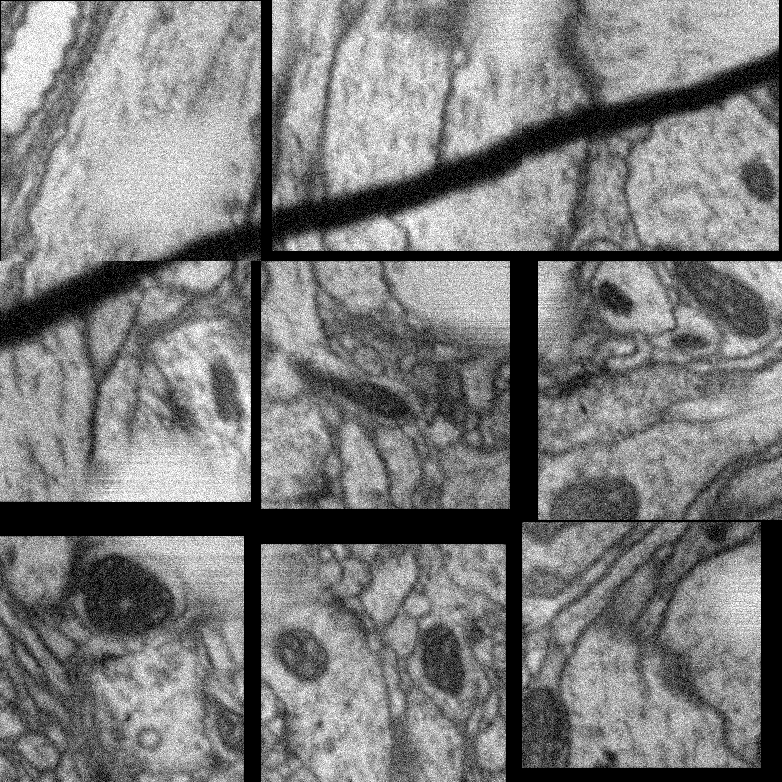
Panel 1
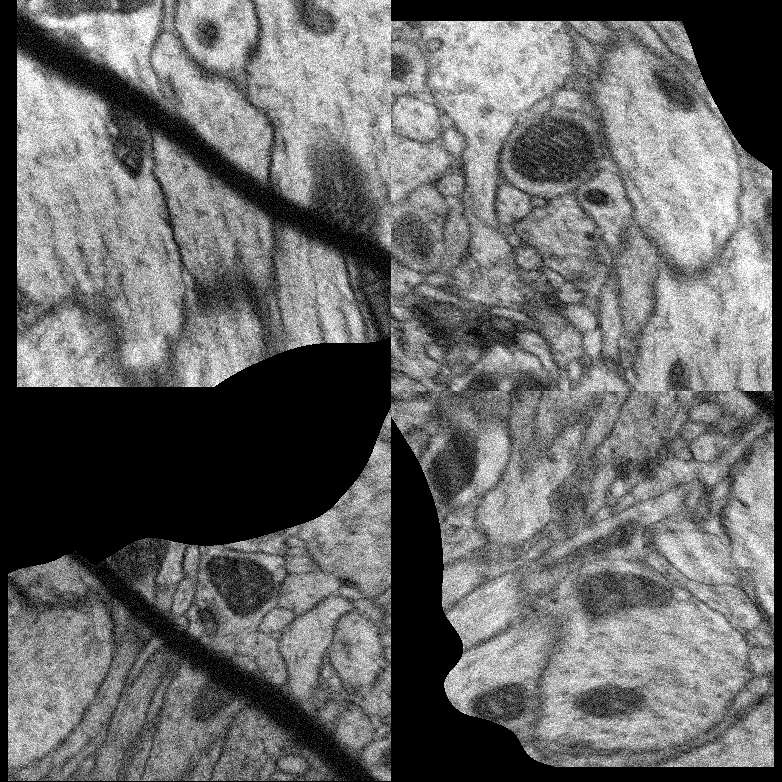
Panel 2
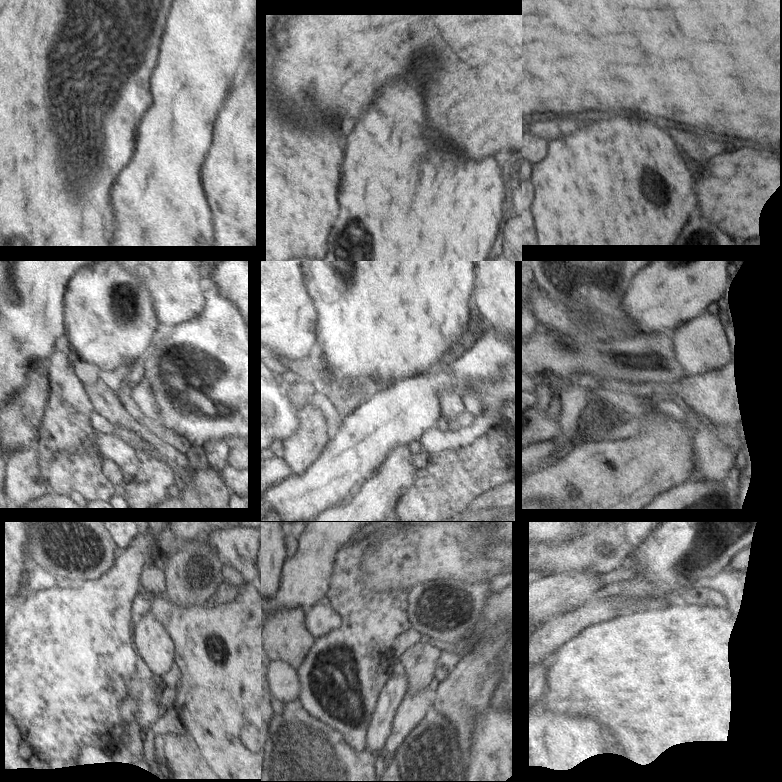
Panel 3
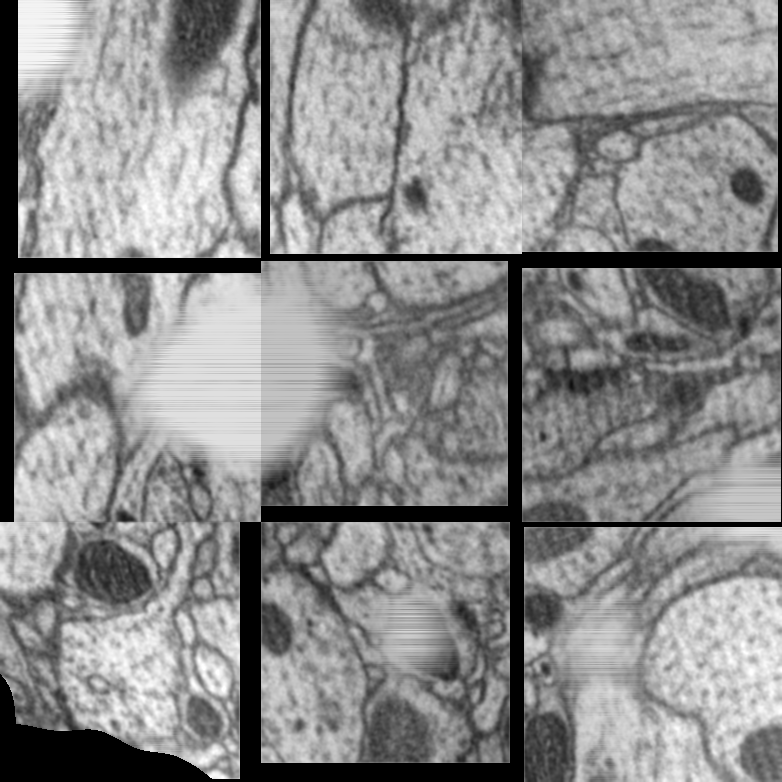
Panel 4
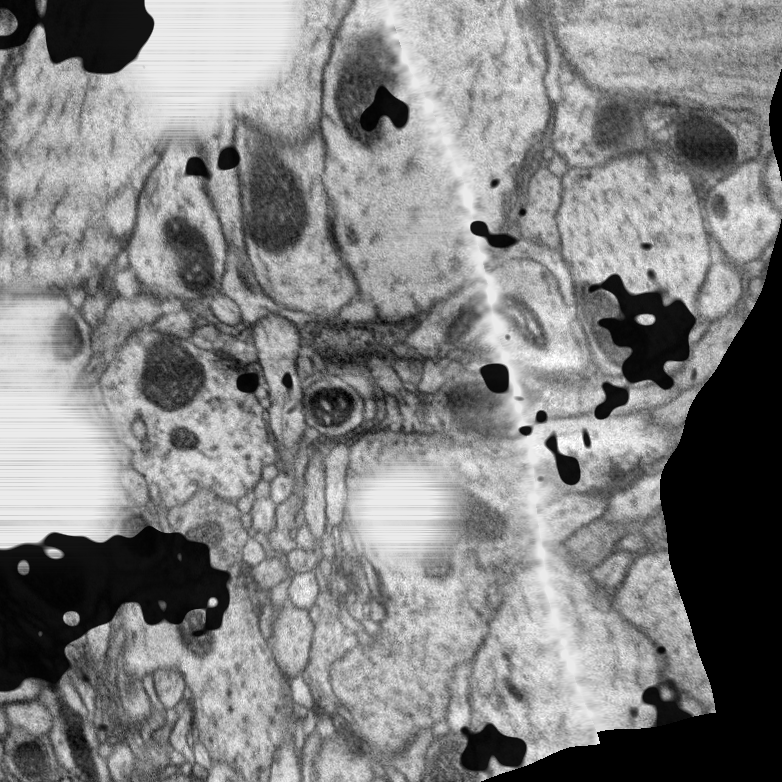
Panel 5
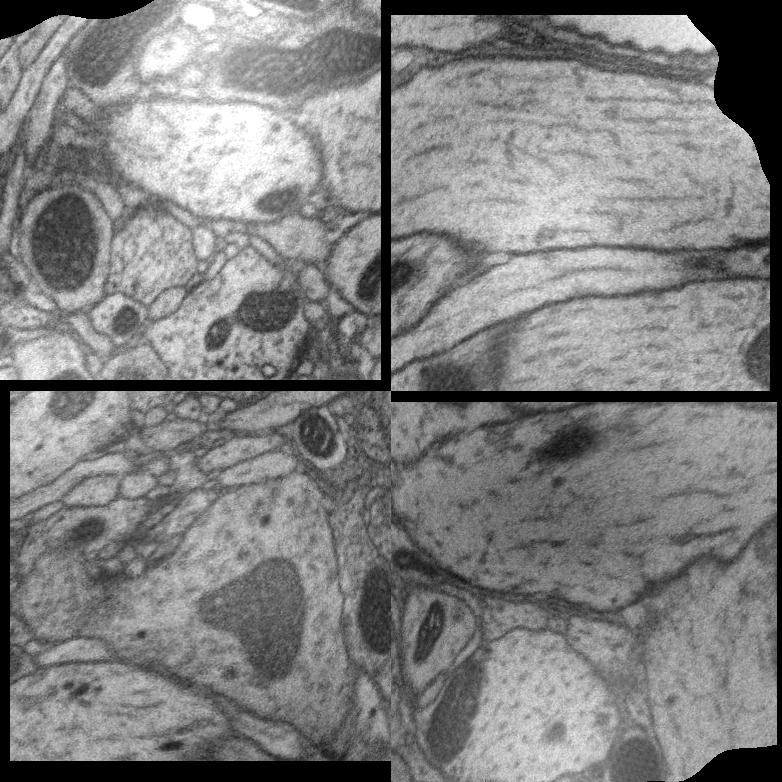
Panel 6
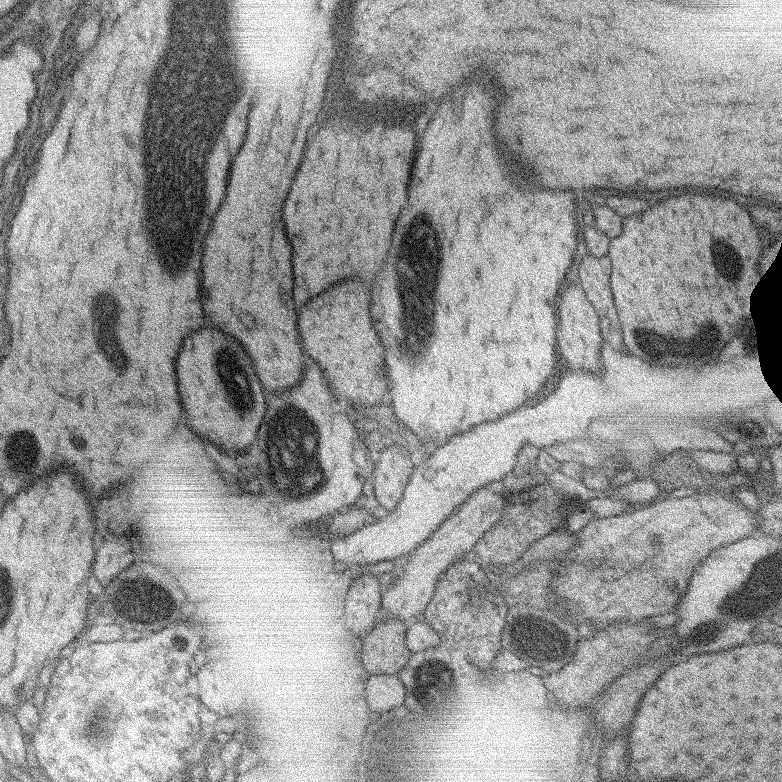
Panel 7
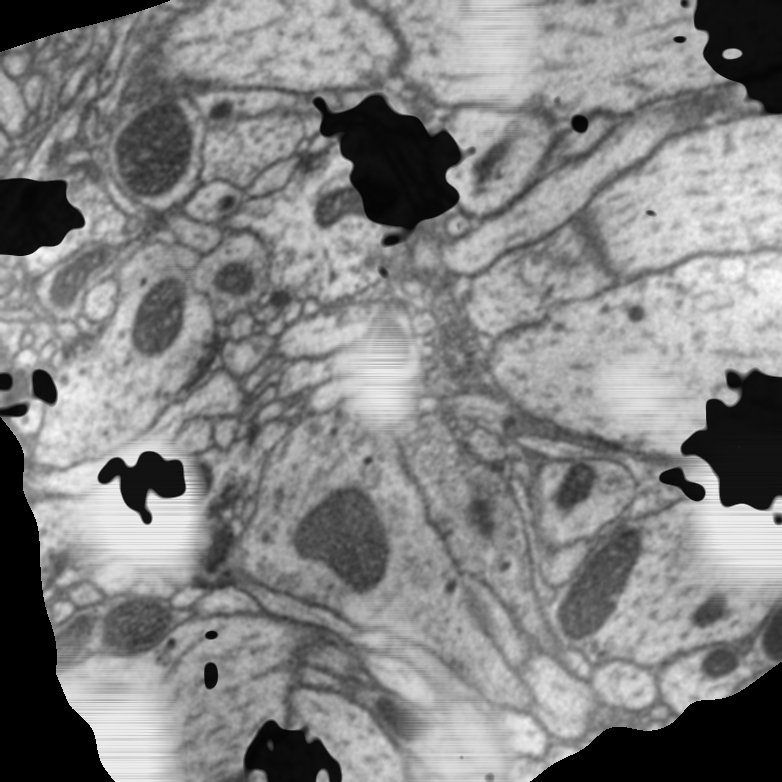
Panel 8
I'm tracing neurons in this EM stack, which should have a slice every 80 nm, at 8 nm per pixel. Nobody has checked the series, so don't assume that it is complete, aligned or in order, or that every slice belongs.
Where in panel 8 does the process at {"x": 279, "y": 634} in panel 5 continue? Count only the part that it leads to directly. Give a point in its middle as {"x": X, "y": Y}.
{"x": 196, "y": 436}

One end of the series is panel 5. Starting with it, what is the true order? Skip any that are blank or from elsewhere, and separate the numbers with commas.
5, 6, 8, 1, 4, 2, 3, 7

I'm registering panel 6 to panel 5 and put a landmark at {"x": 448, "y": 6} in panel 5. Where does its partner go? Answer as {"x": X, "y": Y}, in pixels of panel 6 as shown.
{"x": 694, "y": 496}

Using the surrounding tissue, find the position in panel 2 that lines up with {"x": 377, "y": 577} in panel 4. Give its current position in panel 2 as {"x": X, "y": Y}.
{"x": 293, "y": 614}

